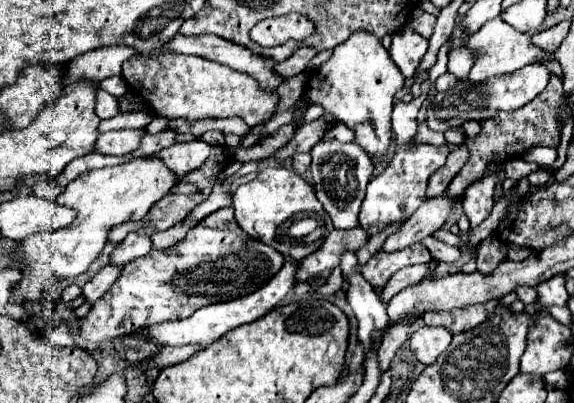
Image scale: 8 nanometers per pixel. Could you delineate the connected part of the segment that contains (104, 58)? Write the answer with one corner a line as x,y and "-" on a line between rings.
104,46
90,50
66,64
66,74
64,82
72,84
78,78
88,78
88,80
104,80
110,76
116,76
122,72
122,62
134,56
136,50
128,46

